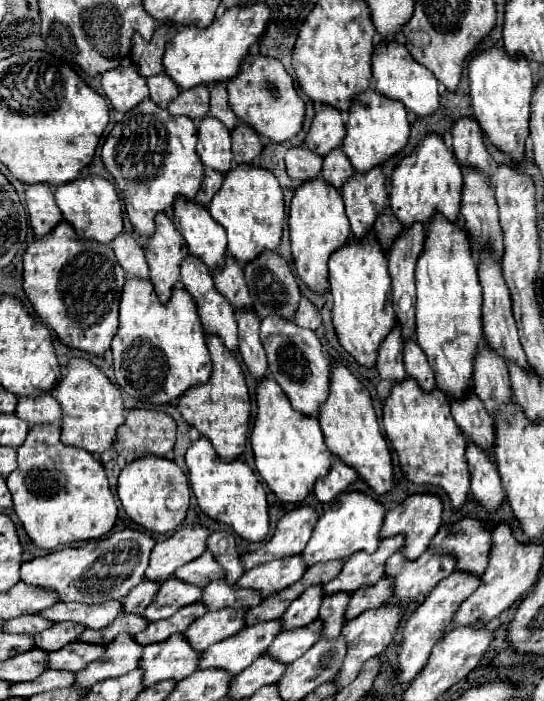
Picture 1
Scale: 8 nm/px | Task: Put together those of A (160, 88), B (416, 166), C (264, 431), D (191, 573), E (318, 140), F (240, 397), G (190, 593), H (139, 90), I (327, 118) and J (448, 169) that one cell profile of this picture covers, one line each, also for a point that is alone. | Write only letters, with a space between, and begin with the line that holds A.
A
B J
C
D
E I
F
G
H

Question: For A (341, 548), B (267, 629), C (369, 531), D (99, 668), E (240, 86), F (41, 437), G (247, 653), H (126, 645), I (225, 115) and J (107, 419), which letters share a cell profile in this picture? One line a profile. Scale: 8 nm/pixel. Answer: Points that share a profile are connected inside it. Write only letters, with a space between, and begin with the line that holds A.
A C
B G
D H
E
F
I
J

